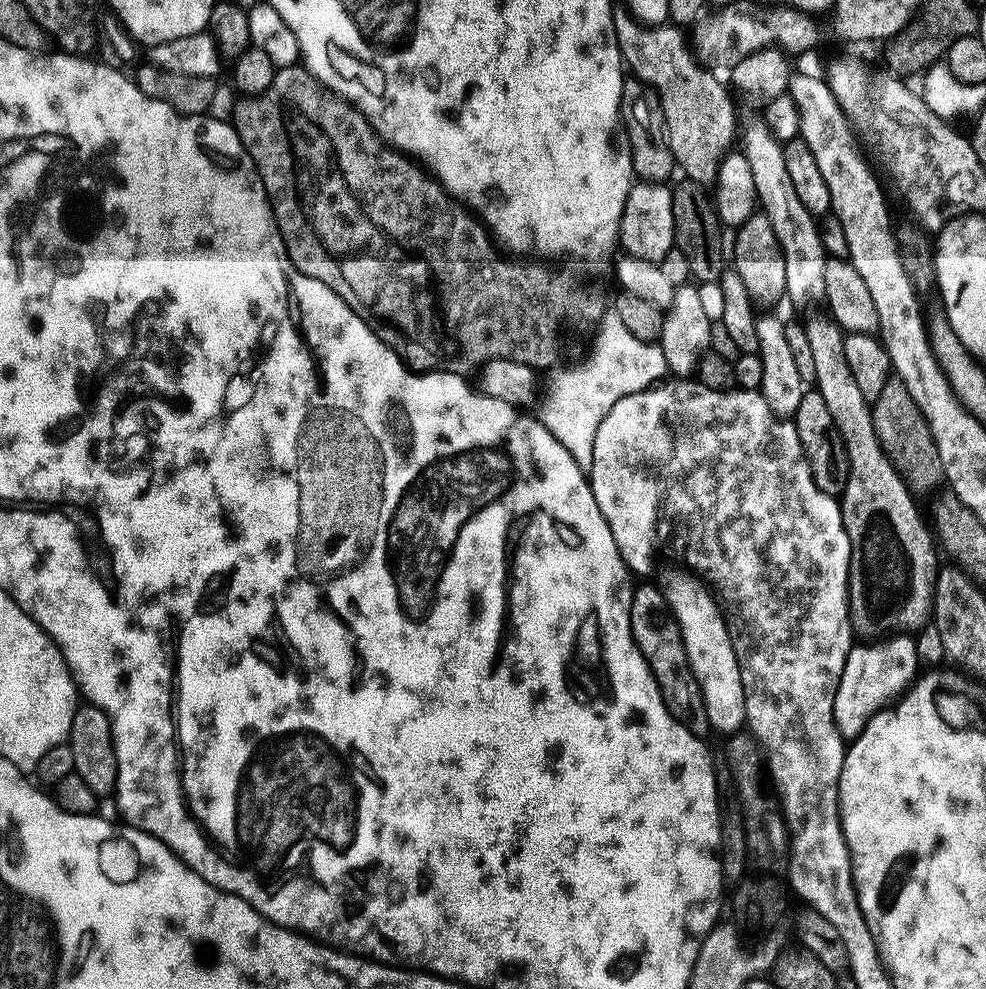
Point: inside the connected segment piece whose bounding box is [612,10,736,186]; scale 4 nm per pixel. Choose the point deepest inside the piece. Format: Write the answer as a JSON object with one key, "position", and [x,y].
{"position":[699,121]}

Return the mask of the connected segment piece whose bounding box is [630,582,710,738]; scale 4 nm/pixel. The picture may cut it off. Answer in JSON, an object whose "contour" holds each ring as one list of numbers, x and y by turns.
{"contour":[[648,582,637,583,632,590,630,630,634,642,640,652,652,654,648,656,648,665,653,678,658,682,658,690,662,694,672,717,678,722,682,722,682,726,686,726,686,730,690,730,690,734,701,738,707,737,706,734,710,732,710,725,706,714,706,706,704,705,704,696,700,693,700,683,697,682,696,675,692,673,692,668,689,666,687,659,679,658,680,660,675,660,674,657,668,656,665,660,659,660,652,653,683,653,684,639,680,633,680,624,673,618,663,591,657,585,655,588,652,584,644,583]]}

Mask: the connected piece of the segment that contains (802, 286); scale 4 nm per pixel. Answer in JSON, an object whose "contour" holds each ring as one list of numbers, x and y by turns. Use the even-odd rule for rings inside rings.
{"contour":[[757,126,745,134,742,151,750,162,750,174,754,174,756,196,762,205,763,215,770,218,770,226,774,226,774,234,784,255,786,294,789,301,806,304,809,300,823,299,826,253,820,241,818,220,808,213,806,206,802,206,802,202,798,202,798,194,790,183,789,172,786,171,781,141,775,140,766,128]]}

